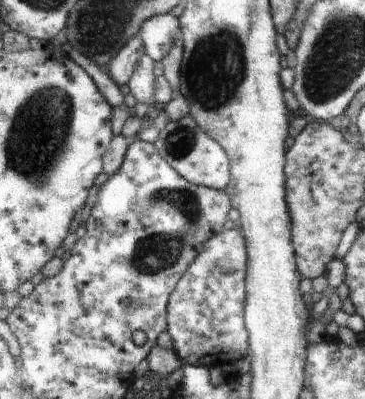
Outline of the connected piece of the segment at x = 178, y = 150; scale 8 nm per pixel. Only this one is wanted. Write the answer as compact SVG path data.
M186 115L184 119L171 120L168 125L160 131L158 140L155 142L176 171L181 172L190 183L198 186L206 186L217 190L224 190L232 181L231 162L225 148L208 135L201 126Z

